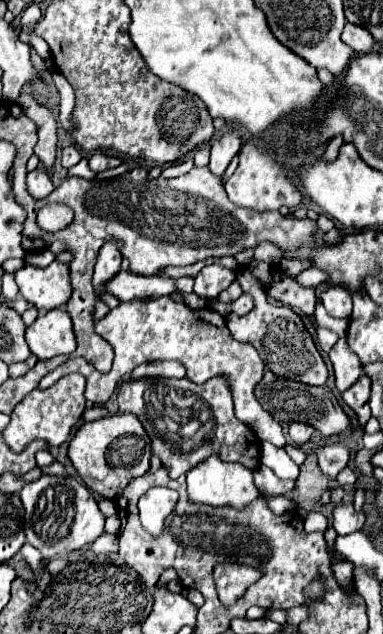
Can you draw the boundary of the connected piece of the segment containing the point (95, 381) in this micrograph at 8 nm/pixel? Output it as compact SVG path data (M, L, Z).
M168 295L150 299L150 301L130 301L130 303L120 303L116 309L110 309L106 317L94 323L94 329L98 335L106 337L114 345L116 357L114 357L112 371L98 373L92 363L86 363L86 359L70 357L64 365L48 373L38 383L38 389L48 389L60 377L78 371L88 381L86 399L92 403L106 403L108 397L118 387L120 379L140 363L176 359L184 363L186 377L190 377L194 383L204 383L214 375L226 375L232 385L236 417L244 425L248 425L260 441L270 441L276 447L286 445L280 423L274 421L274 417L262 409L262 405L256 401L256 395L254 395L254 389L264 375L262 359L258 357L256 349L250 343L240 343L230 335L230 329L226 327L226 319L218 315L214 309L208 309L208 307L190 309L186 303L174 303Z

